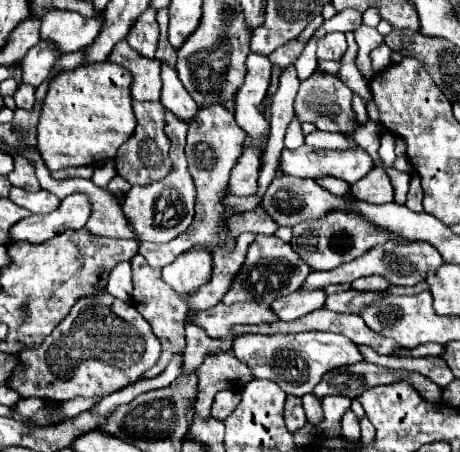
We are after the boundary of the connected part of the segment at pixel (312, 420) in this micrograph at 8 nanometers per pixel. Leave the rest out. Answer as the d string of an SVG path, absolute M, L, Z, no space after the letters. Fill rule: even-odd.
M313 394L303 396L303 408L307 414L307 422L309 424L319 424L323 420L323 410L321 410L321 402L315 400Z

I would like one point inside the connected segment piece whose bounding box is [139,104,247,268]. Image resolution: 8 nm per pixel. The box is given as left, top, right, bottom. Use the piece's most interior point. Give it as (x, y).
(210, 160)

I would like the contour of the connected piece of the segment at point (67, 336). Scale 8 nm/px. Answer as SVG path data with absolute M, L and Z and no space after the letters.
M101 290L99 296L79 300L39 348L19 354L25 370L15 370L7 386L25 398L49 398L55 402L73 400L75 396L107 396L141 380L143 372L159 360L159 354L161 344L133 302L121 302Z

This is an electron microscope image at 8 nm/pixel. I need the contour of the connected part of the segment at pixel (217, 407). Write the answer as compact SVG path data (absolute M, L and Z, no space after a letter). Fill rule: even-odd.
M231 390L219 392L215 396L215 402L213 402L213 416L217 420L225 420L235 410L235 406L239 404L239 400L241 400L239 392L231 392Z

